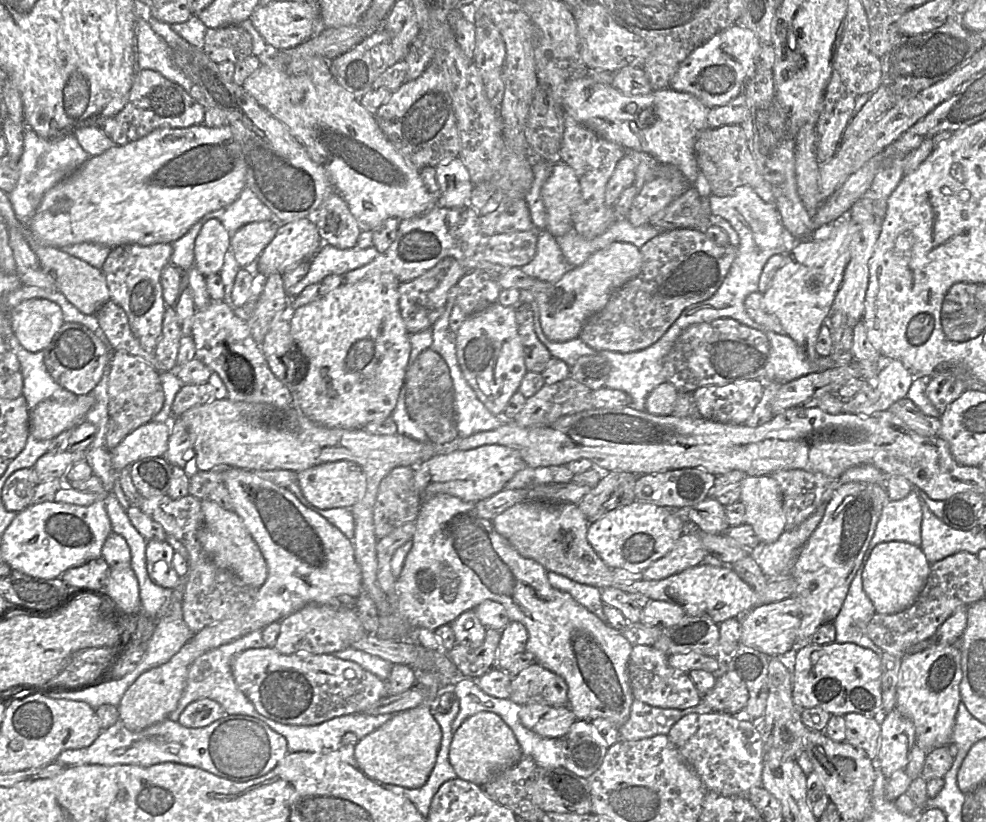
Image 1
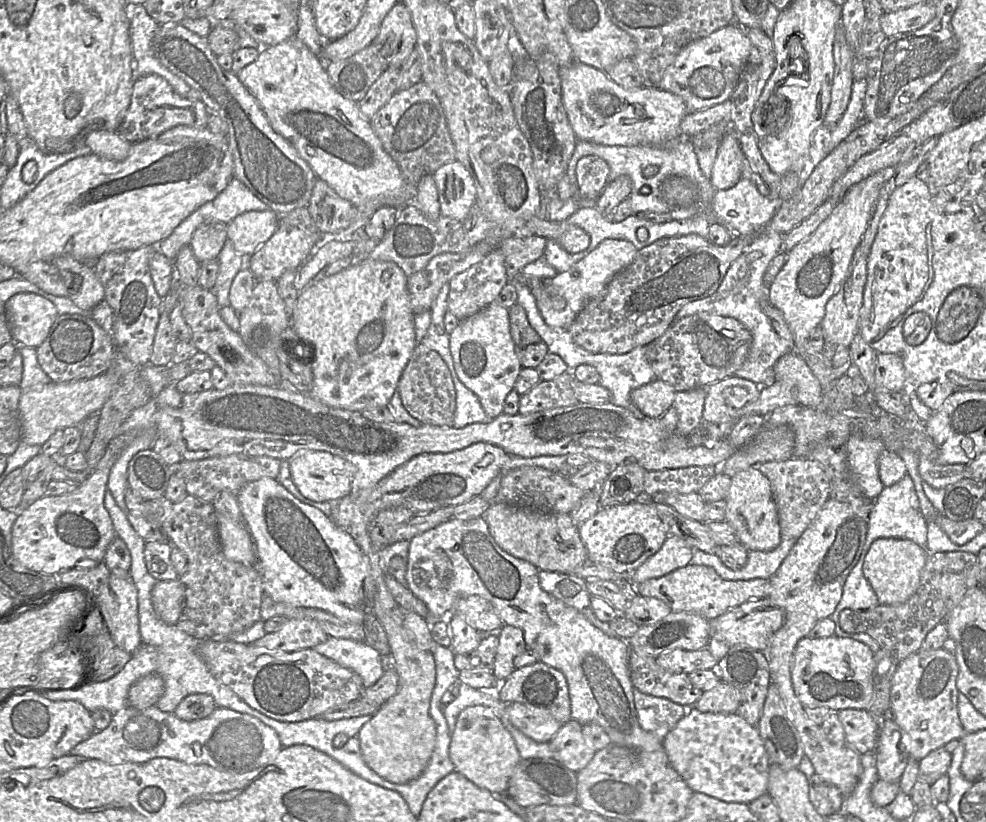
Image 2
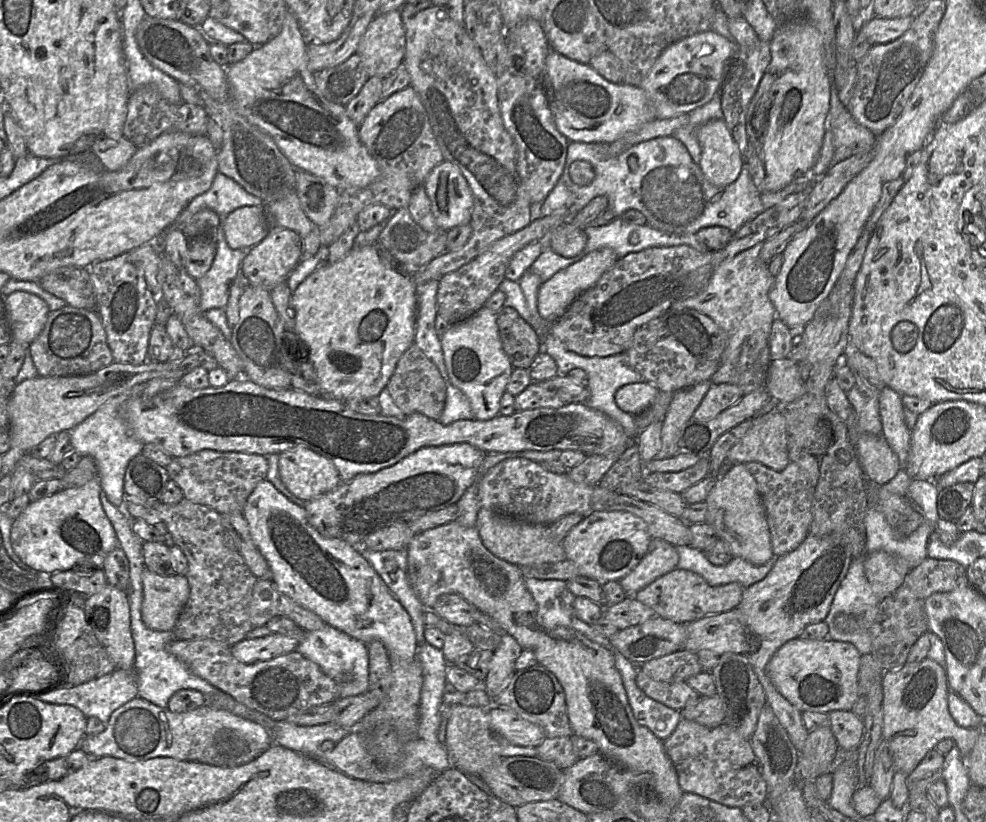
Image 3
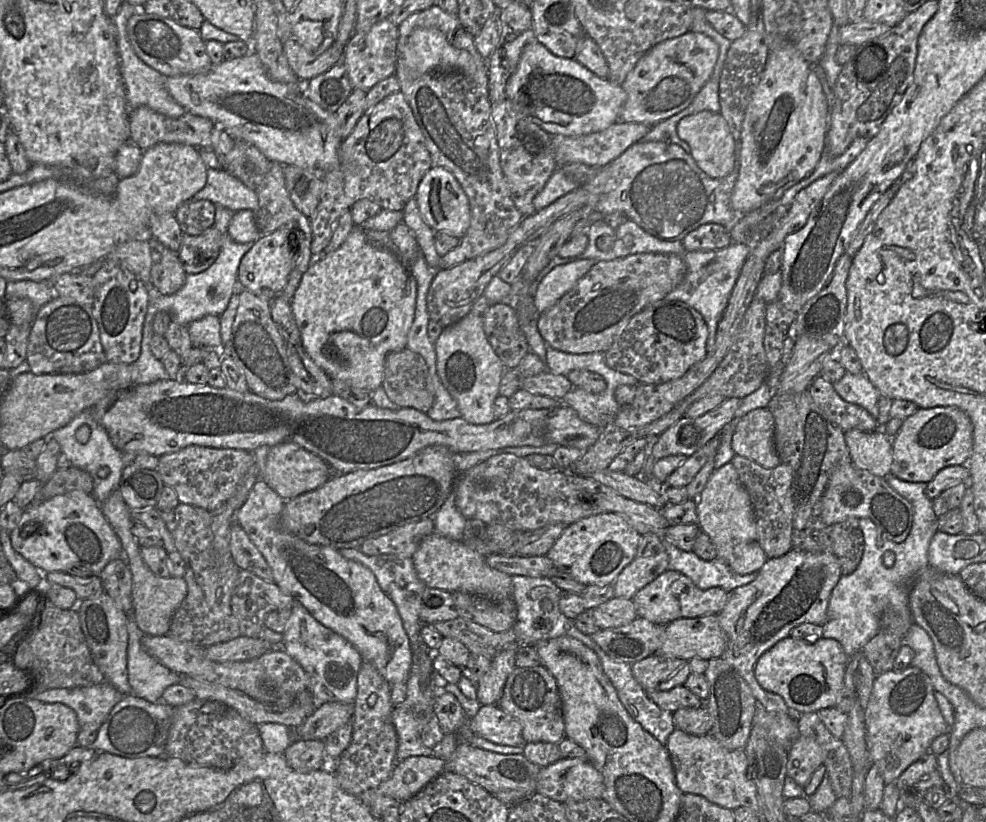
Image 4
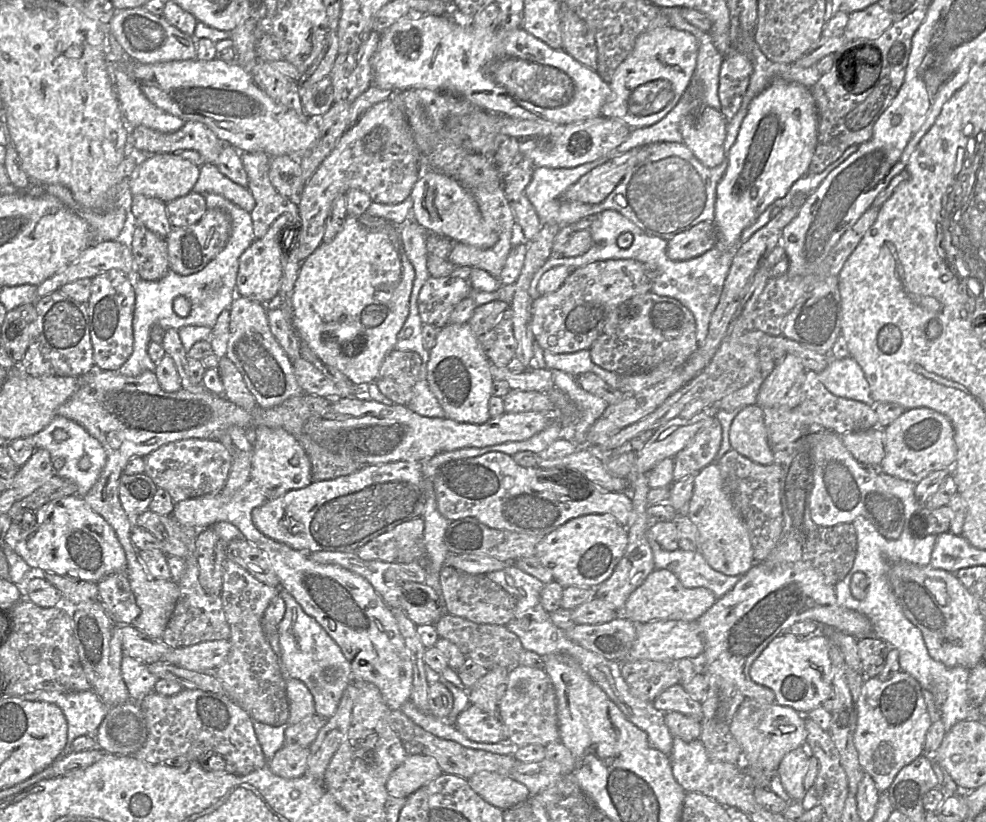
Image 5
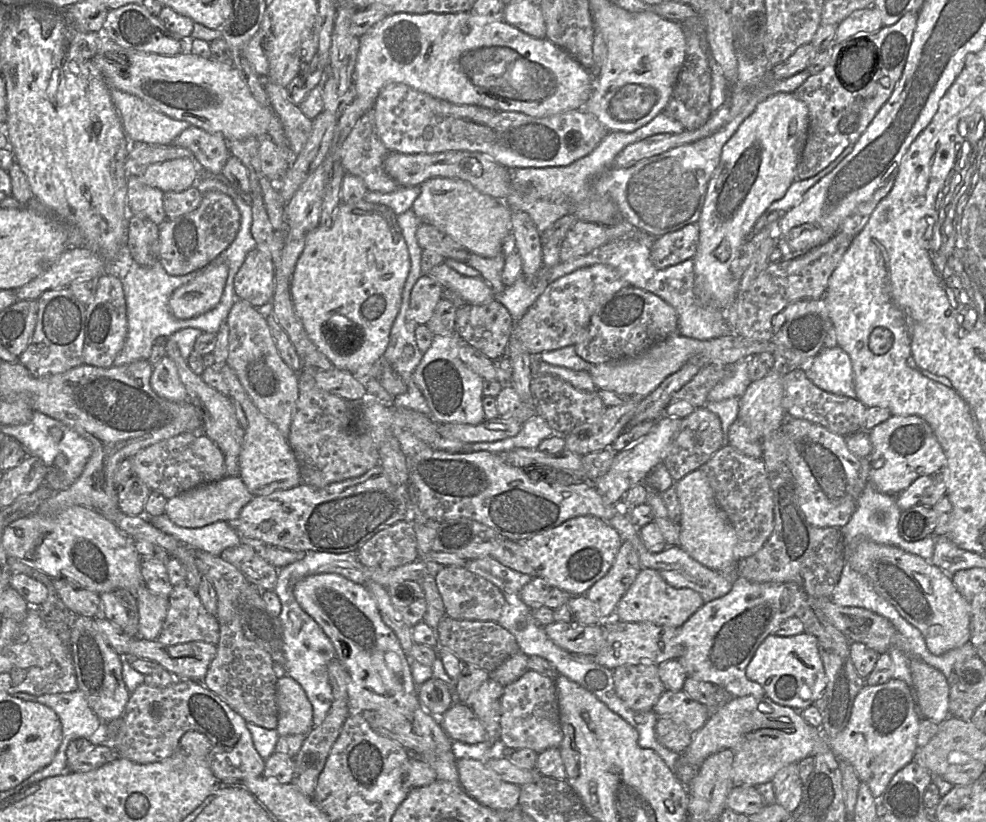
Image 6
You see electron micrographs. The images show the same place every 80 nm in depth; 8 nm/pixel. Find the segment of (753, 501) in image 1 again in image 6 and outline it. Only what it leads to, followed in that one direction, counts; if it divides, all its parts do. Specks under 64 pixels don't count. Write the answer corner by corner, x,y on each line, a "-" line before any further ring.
697,469
682,479
674,481
674,487
681,508
679,546
690,557
716,572
722,573
726,569
736,567
738,560
734,548
737,544
737,535
719,508
705,472

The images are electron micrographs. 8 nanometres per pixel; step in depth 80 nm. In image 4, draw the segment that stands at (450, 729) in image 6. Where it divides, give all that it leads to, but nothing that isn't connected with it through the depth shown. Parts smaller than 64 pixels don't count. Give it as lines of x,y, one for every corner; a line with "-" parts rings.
481,705
477,713
469,719
472,732
491,742
523,746
521,724
499,705

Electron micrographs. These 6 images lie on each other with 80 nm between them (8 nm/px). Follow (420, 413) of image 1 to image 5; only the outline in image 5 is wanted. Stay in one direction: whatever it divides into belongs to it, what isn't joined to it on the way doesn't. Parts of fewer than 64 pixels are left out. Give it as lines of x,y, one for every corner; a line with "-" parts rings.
393,349
384,358
376,384
394,404
406,405
412,398
422,360
418,353

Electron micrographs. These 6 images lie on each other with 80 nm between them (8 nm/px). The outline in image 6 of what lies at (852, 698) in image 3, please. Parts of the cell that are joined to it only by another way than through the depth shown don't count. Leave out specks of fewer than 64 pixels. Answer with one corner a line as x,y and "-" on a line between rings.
806,632
788,637
769,635
747,665
746,676
759,683
765,695
777,704
794,710
811,706
824,692
827,684
818,638

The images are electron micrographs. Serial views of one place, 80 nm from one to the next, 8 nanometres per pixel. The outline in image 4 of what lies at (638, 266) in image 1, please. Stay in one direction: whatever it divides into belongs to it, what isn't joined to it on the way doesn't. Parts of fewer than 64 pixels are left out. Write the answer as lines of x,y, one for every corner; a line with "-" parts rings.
581,259
552,269
542,279
533,295
538,313
555,305
596,263
592,259

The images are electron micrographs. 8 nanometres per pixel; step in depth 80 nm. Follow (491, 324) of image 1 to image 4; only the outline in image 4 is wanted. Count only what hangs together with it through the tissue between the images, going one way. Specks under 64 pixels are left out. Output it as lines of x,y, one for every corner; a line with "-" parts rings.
468,313
445,327
434,346
437,375
456,401
460,417
472,424
492,422
496,418
493,402
499,395
500,381
506,368
487,340
483,329
483,314

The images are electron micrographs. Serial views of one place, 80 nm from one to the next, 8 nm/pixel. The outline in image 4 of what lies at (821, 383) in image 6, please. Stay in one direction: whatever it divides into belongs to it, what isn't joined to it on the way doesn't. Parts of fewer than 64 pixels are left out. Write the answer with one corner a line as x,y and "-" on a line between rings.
846,372
840,380
833,382
832,385
842,399
864,408
878,422
879,392
864,374

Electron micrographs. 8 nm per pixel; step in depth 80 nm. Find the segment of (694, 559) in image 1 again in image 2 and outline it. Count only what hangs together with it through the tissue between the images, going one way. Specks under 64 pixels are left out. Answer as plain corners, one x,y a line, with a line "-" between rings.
668,536
661,548
635,569
629,580
635,586
652,578
662,577
690,564
693,551
682,538

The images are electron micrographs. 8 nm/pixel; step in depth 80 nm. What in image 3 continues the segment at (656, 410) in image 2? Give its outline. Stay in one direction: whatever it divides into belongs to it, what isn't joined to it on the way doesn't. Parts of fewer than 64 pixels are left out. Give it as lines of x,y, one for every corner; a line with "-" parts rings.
650,383
628,384
616,391
615,401
623,411
636,415
647,409
658,393
659,390

